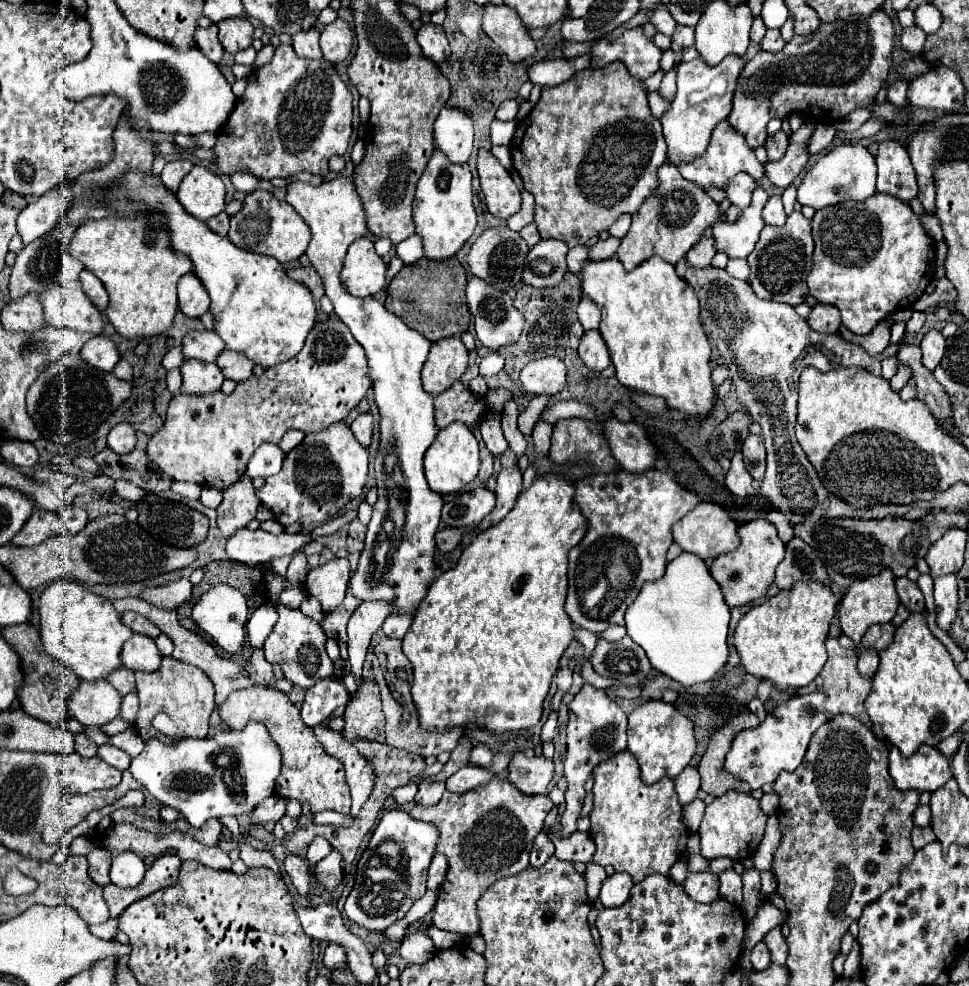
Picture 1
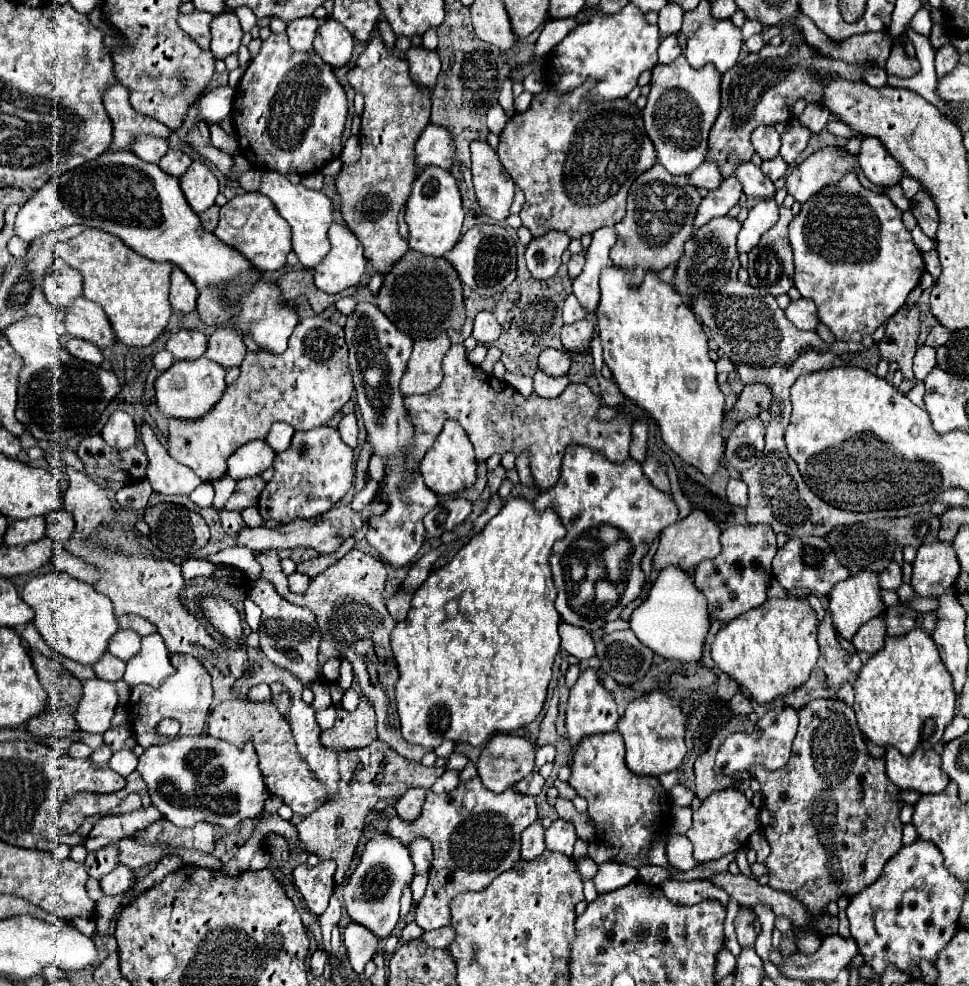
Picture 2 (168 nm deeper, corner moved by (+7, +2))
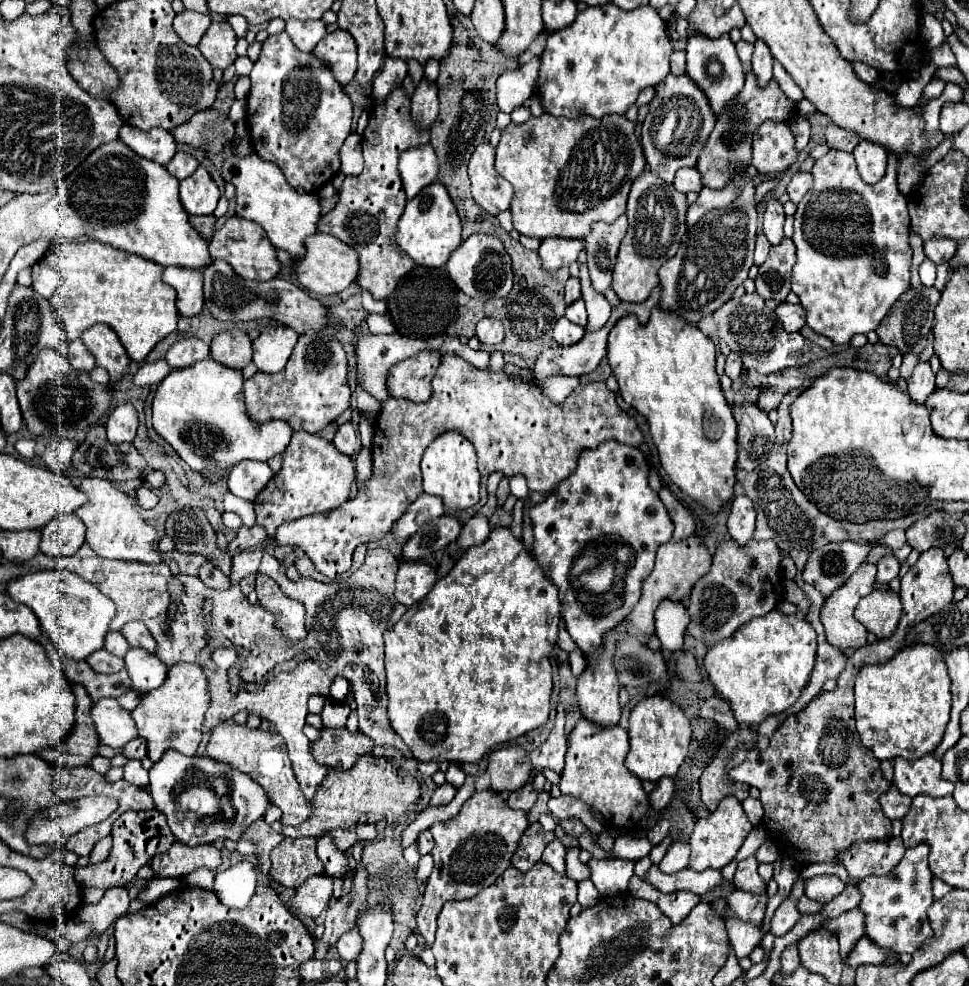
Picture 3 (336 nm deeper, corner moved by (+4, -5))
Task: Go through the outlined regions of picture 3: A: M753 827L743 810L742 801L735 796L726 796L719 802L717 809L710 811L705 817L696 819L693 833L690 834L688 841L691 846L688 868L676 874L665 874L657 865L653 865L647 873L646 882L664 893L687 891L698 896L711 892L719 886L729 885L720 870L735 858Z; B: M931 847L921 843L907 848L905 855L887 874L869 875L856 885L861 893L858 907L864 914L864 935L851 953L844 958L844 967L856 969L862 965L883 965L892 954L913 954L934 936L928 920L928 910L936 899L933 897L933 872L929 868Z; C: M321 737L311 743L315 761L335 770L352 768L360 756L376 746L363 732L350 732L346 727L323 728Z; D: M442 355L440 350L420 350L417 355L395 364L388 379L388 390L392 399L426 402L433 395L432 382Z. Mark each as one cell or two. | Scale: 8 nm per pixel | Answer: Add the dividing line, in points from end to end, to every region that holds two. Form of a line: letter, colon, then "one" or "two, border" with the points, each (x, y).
A: two, border (688, 867), (699, 871), (708, 868), (719, 871)
B: two, border (863, 935), (866, 935), (882, 950), (889, 950), (892, 953)
C: one
D: one

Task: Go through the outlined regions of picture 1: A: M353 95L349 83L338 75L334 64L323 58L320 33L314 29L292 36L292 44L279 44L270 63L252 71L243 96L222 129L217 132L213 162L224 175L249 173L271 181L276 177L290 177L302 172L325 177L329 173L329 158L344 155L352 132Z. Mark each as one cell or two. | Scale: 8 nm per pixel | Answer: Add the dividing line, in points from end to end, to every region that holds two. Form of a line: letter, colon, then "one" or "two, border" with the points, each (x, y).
A: two, border (292, 44), (292, 49), (302, 58), (322, 58)

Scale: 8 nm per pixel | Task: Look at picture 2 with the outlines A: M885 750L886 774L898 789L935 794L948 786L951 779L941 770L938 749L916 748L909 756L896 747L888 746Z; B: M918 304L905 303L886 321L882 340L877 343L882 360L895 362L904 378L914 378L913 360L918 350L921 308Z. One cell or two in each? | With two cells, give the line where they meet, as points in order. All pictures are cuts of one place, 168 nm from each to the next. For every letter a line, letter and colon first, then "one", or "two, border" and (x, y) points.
A: one
B: one

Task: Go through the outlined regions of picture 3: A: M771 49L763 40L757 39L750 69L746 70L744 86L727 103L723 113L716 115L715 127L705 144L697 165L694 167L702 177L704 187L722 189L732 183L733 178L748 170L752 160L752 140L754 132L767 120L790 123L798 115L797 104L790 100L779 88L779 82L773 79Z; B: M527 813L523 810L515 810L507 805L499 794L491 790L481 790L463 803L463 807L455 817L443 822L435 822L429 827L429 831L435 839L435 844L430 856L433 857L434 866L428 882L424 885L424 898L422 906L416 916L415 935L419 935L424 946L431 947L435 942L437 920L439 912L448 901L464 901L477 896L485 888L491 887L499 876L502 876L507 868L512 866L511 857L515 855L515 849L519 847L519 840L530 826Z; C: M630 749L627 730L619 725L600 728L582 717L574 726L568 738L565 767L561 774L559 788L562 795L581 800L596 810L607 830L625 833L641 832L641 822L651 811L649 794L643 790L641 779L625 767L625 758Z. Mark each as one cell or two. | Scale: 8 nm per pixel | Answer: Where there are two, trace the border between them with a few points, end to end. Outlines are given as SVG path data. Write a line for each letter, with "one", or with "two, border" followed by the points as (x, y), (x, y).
A: two, border (750, 68), (760, 85), (765, 85), (772, 79)
B: one
C: one

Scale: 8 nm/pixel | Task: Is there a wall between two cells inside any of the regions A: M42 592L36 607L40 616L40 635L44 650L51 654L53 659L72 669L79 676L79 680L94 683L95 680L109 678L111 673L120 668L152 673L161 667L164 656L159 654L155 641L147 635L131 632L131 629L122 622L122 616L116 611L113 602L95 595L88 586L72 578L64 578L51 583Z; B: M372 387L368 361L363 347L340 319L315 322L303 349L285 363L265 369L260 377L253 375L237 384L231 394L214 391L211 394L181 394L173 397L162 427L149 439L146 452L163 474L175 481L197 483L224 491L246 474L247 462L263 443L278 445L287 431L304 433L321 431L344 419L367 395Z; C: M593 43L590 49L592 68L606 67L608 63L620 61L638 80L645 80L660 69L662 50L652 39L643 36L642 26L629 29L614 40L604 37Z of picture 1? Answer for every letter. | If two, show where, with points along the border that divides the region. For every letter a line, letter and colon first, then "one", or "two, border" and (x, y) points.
A: two, border (134, 634), (122, 645), (121, 660), (124, 667)
B: one
C: one

